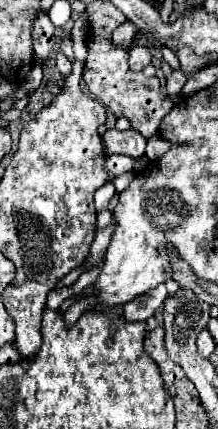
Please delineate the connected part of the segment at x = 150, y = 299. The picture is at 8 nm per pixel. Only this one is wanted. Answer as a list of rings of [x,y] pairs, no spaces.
[[[159,285],[151,289],[147,295],[139,295],[139,299],[127,303],[127,307],[123,307],[123,315],[127,321],[147,321],[163,305],[165,297],[167,297],[167,289],[165,285]]]

